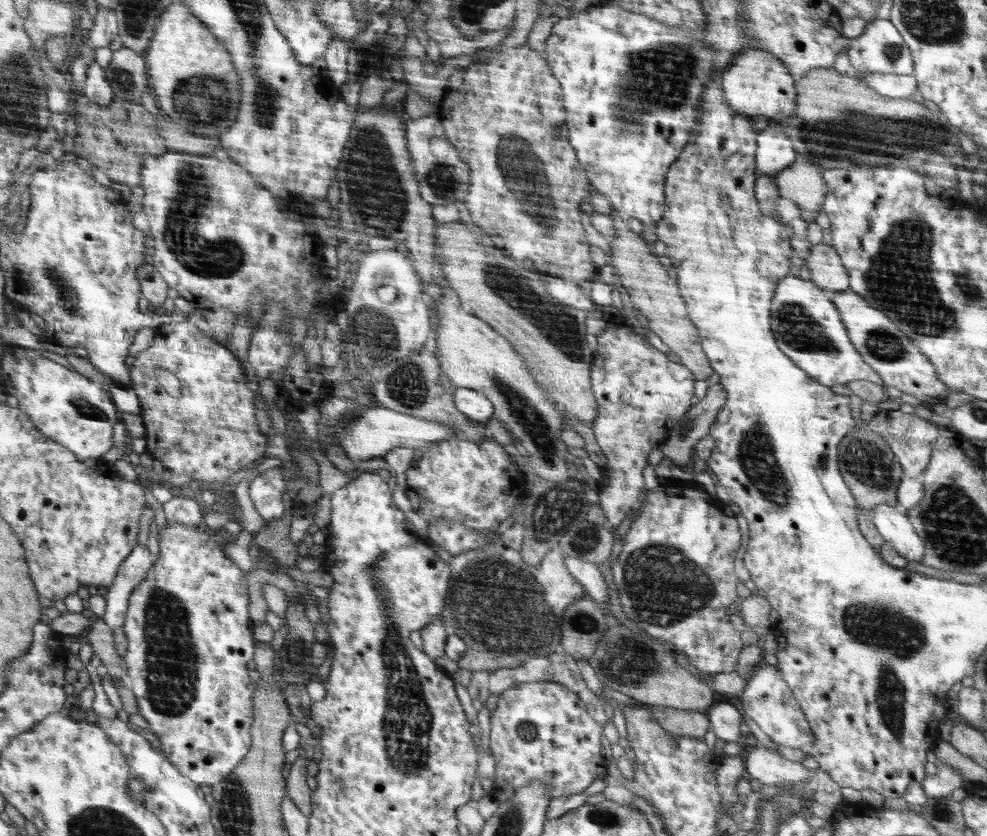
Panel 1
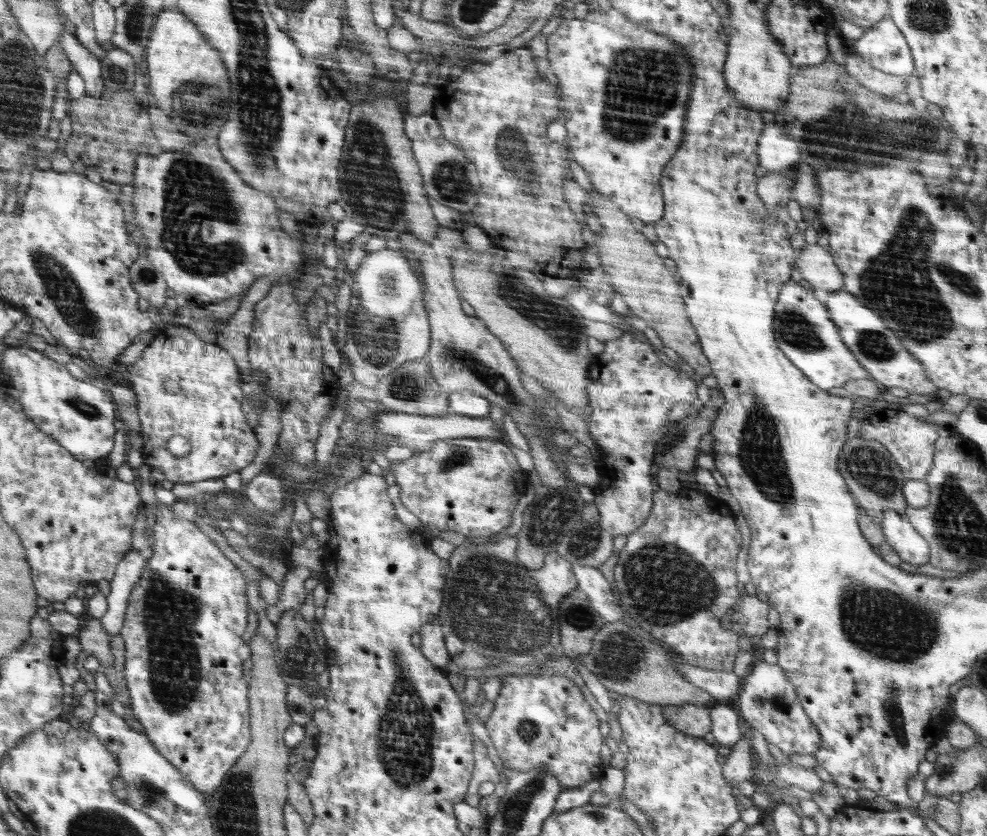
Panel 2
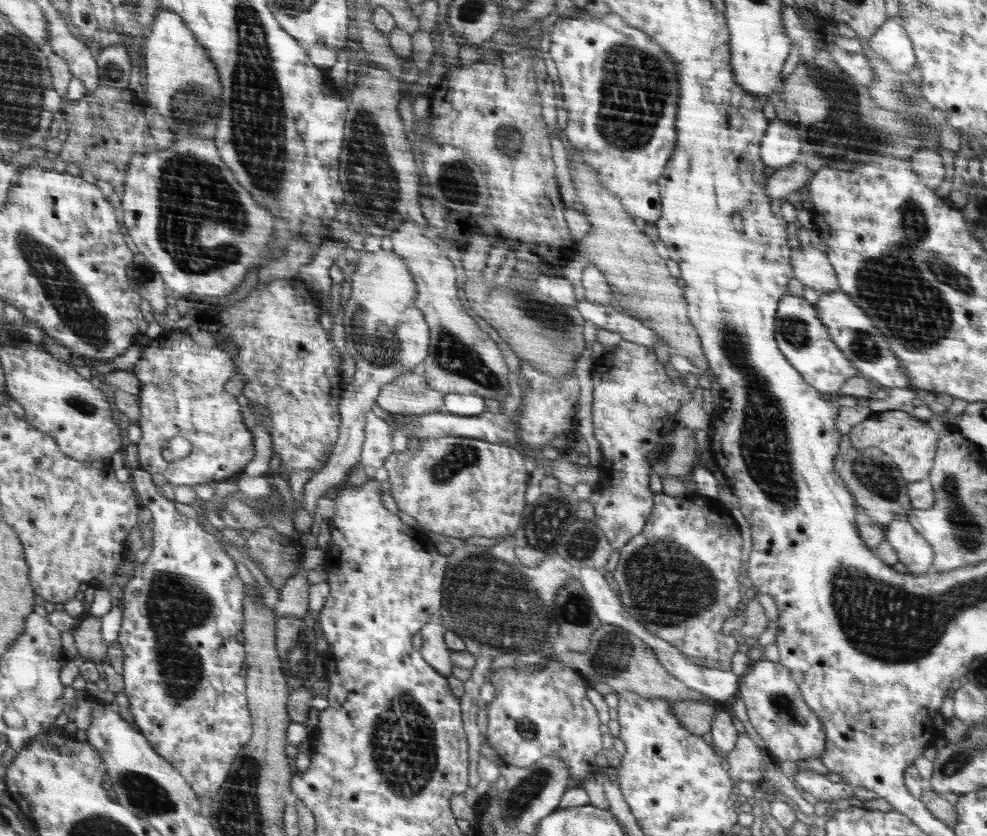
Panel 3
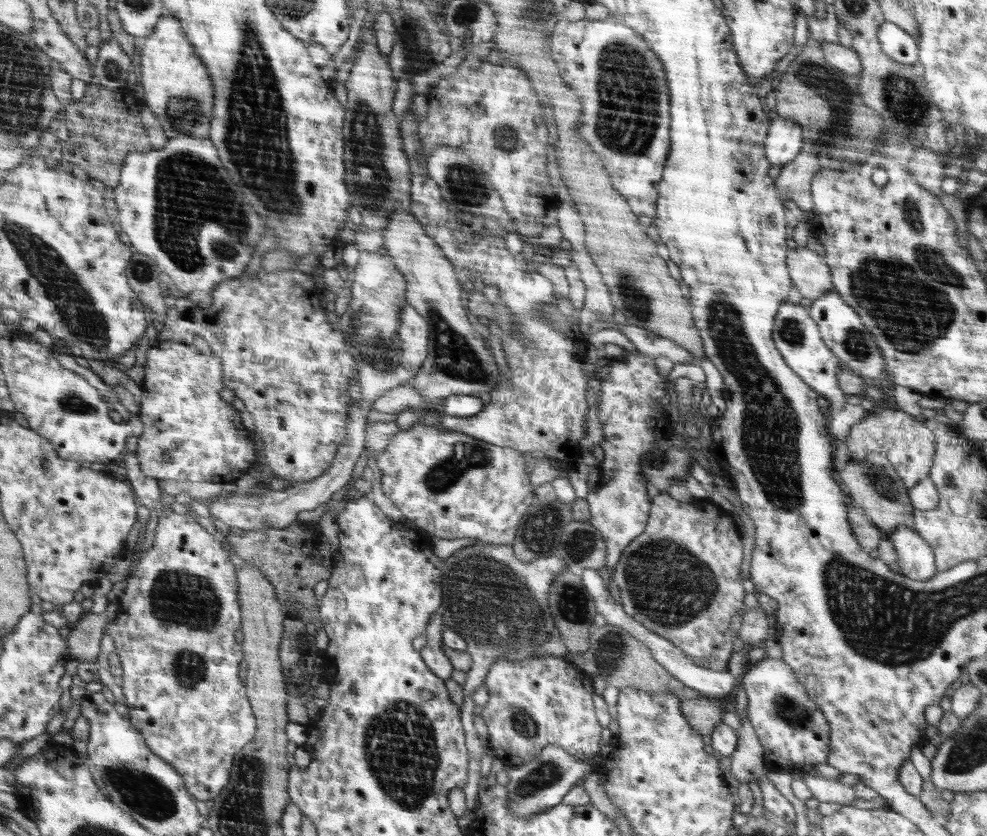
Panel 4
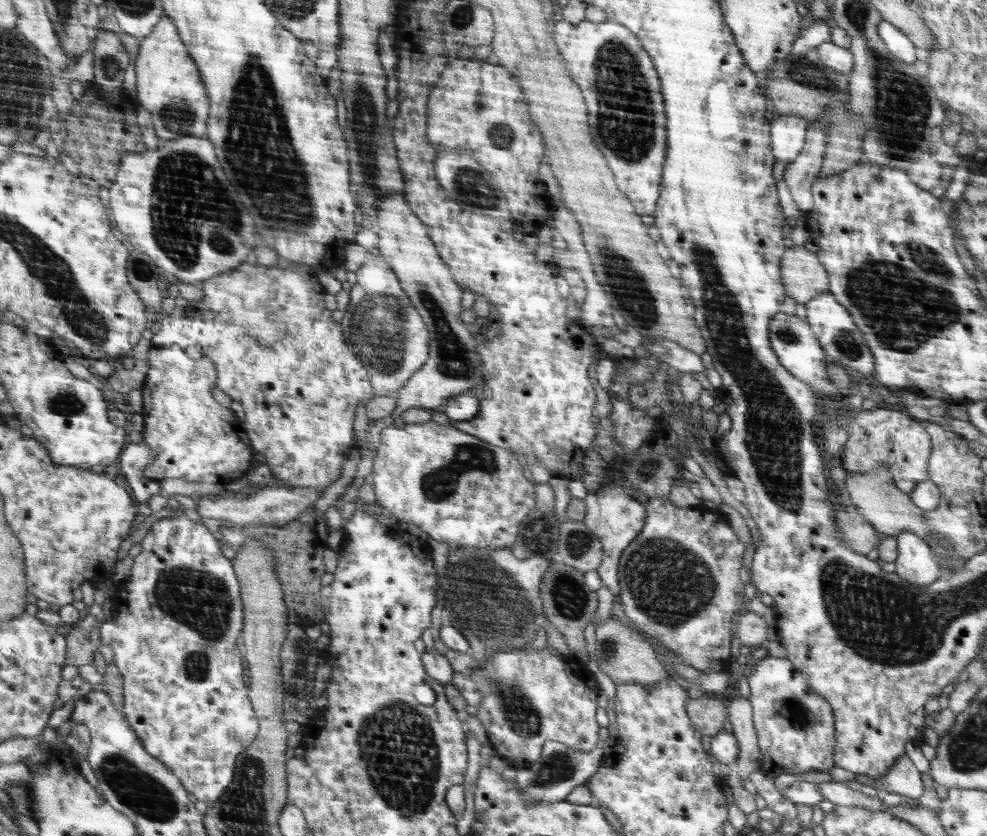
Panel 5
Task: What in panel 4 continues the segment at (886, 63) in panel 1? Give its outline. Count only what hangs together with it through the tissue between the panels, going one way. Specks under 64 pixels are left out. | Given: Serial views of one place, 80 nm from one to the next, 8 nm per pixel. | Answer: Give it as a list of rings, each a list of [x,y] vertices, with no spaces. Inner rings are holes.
[[[885,21],[877,32],[881,48],[901,65],[914,65],[919,62],[919,48],[906,30],[893,22]]]

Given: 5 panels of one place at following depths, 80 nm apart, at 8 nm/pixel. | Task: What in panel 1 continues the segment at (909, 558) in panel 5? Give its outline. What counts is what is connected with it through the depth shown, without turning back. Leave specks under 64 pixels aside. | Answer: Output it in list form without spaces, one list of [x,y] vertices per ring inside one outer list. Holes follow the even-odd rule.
[[[878,505],[870,512],[872,522],[885,542],[908,560],[922,560],[925,544],[912,526],[907,513],[898,507]]]

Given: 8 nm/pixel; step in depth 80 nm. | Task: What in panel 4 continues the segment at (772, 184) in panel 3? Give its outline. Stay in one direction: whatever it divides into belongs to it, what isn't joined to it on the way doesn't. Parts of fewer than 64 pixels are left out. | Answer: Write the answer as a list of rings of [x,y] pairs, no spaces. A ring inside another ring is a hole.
[[[804,145],[798,156],[782,167],[776,180],[778,198],[794,201],[805,213],[813,211],[811,182],[821,169],[816,147]]]

